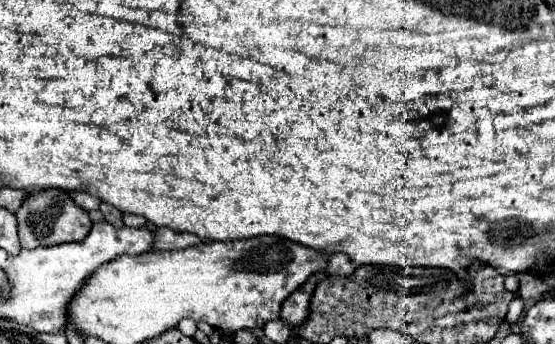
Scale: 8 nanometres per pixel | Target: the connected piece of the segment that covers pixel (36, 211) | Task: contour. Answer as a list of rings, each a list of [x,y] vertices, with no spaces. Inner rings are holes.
[[[44,189],[38,193],[28,193],[16,217],[18,217],[18,235],[24,249],[82,241],[90,233],[90,227],[92,227],[88,213],[82,207],[78,207],[72,201],[70,193],[64,189]]]

